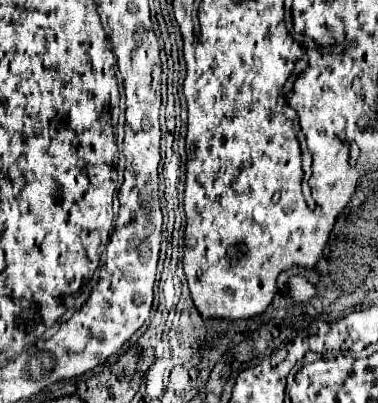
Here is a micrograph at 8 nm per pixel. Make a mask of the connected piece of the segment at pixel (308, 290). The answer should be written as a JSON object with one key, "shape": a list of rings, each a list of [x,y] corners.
{"shape":[[[291,277],[289,293],[295,299],[295,303],[307,303],[311,297],[315,297],[315,289],[309,281],[305,281],[305,277]]]}

